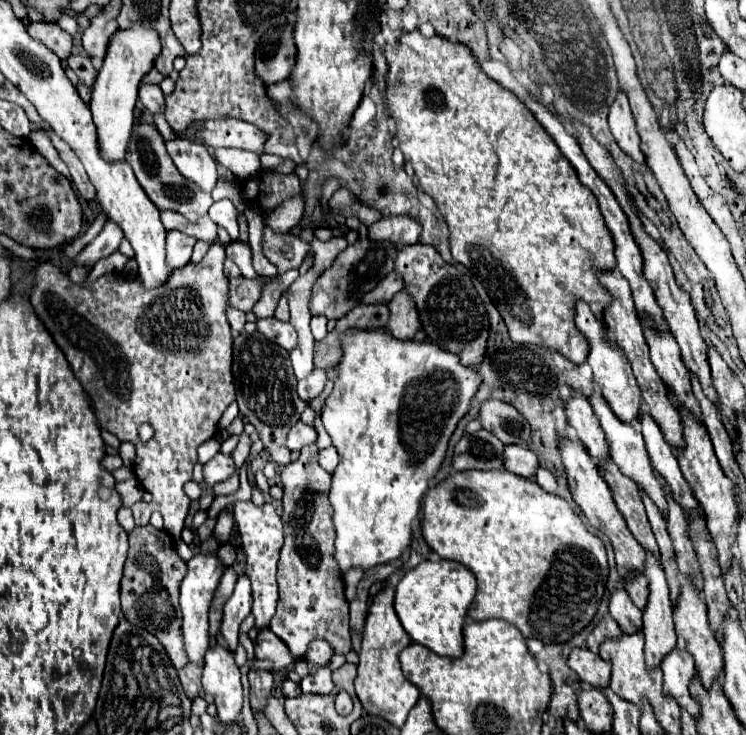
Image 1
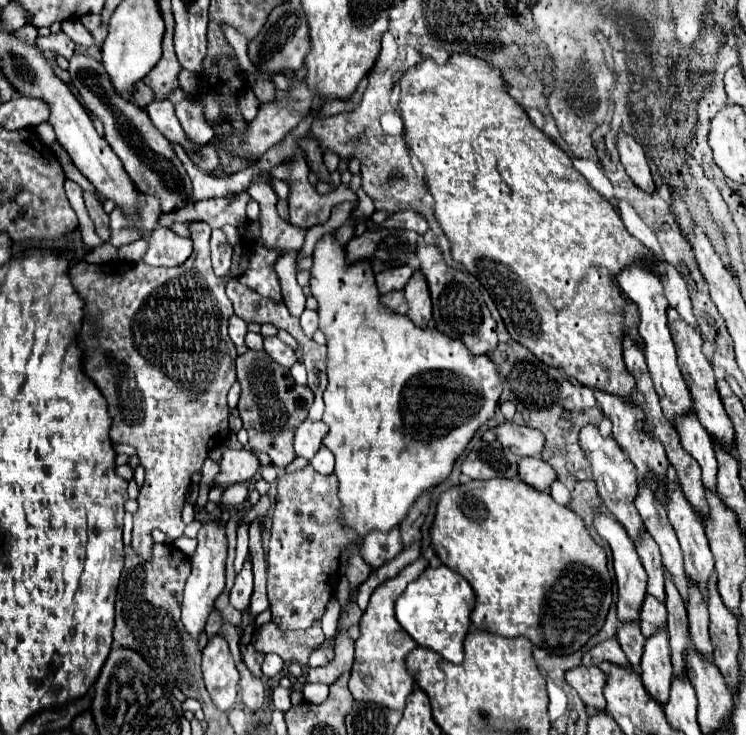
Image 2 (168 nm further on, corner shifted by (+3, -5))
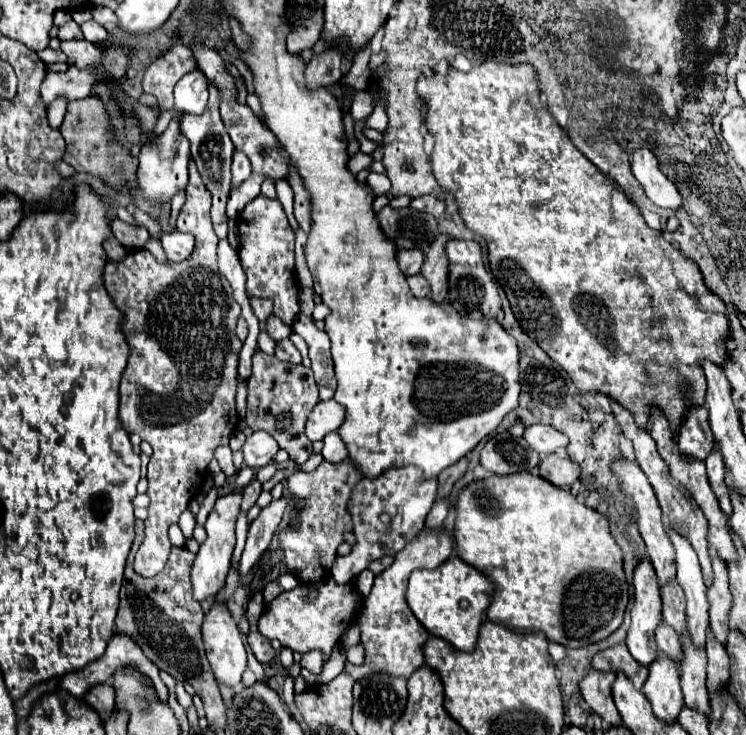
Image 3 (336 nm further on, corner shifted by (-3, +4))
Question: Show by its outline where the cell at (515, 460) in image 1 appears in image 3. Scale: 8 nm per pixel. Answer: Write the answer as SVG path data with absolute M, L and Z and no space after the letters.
M557 453L547 455L541 461L539 473L543 479L563 489L569 489L575 481L579 481L579 465L575 465L569 457L563 457Z

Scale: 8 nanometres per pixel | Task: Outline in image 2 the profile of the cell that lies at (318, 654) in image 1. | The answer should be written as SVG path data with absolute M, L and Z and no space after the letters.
M269 622L253 632L251 644L261 654L275 652L285 662L297 662L301 666L307 666L311 652L317 650L323 644L323 640L325 636L323 636L319 622L303 632L301 630L283 632L283 630L277 630L273 622Z

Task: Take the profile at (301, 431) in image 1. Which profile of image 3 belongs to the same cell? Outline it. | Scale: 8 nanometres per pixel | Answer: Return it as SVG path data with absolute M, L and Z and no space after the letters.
M333 399L319 401L315 405L315 409L309 413L305 433L311 441L319 441L327 433L337 431L339 425L343 423L343 417L345 417L345 413L343 413L343 407L339 403L335 403Z

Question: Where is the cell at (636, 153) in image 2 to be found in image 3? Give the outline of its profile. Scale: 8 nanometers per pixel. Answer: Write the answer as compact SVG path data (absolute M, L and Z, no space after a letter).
M641 147L631 155L631 169L635 179L643 185L647 197L655 205L663 209L673 209L673 211L683 205L683 197L677 185L661 173L657 157L649 149Z

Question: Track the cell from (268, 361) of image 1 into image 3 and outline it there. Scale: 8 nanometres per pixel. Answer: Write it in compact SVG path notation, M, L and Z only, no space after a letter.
M255 351L253 355L253 375L249 377L249 393L247 393L247 425L257 431L263 429L275 441L281 449L289 453L289 457L301 465L311 455L311 441L305 435L305 421L315 403L317 397L317 385L313 379L311 369L303 365L291 365L285 361L279 361L277 357L269 357L263 351Z

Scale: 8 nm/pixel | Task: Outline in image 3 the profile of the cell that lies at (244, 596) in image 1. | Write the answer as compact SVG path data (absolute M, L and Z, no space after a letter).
M283 495L281 499L271 501L267 507L263 507L259 517L249 525L247 545L245 545L245 551L241 557L241 571L243 573L253 569L255 563L259 561L259 557L263 555L263 551L269 547L287 507L289 507L289 497Z

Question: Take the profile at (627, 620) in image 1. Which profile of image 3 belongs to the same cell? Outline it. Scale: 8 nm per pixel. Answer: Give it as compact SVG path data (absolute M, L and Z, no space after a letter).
M641 561L633 575L635 605L631 609L631 629L627 633L627 647L633 659L645 667L655 661L653 635L661 617L659 583L649 561Z

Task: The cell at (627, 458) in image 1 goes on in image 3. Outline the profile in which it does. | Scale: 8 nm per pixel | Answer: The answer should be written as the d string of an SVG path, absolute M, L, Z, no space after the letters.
M667 529L673 547L677 551L677 581L687 595L687 631L691 641L705 649L709 617L707 617L707 587L701 577L701 567L697 555L687 539Z

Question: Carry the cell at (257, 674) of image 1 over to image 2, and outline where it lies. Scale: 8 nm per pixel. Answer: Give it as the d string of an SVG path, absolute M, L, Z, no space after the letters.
M247 646L245 654L243 654L243 662L245 662L245 666L249 668L249 672L251 672L253 676L263 676L263 672L261 672L263 656L261 656L253 646Z

